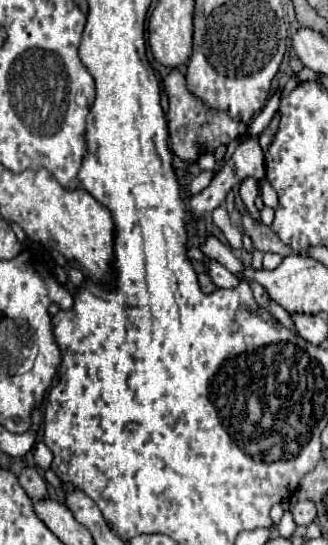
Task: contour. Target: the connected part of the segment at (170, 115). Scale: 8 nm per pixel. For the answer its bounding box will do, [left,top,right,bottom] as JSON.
[163,68,247,162]

